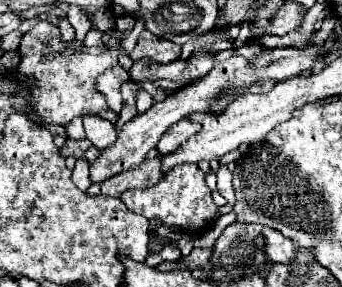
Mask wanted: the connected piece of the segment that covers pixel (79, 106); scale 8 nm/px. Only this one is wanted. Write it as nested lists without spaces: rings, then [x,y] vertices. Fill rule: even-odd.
[[[38,21],[22,39],[20,43],[20,75],[26,77],[26,73],[36,75],[36,87],[32,89],[34,109],[46,123],[56,125],[68,125],[74,117],[86,117],[96,115],[100,111],[108,109],[104,93],[96,89],[96,77],[104,73],[108,67],[118,63],[118,57],[123,49],[107,48],[100,55],[84,53],[84,45],[78,39],[72,39],[68,43],[62,41],[62,33],[56,25],[48,21]],[[64,51],[74,51],[72,55],[66,55]]]

